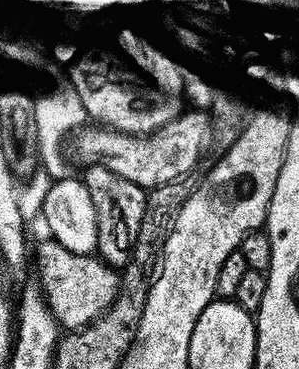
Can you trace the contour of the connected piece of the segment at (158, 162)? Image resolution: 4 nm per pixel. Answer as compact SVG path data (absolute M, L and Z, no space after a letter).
M188 109L170 125L147 137L133 137L111 129L90 130L79 136L80 159L84 165L106 166L126 181L145 189L155 189L189 178L188 174L199 165L208 147L208 139L210 143L214 123L209 112Z

